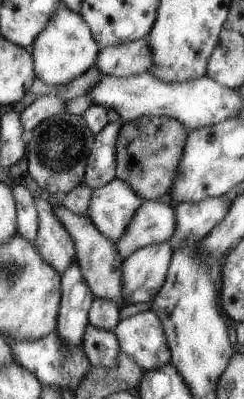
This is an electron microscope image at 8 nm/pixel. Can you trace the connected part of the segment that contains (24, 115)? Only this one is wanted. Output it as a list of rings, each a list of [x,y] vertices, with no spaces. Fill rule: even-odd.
[[[40,95],[36,97],[28,107],[20,112],[20,123],[22,123],[22,137],[27,141],[32,135],[32,129],[37,127],[38,123],[60,113],[66,112],[66,101],[56,97],[56,95]]]

